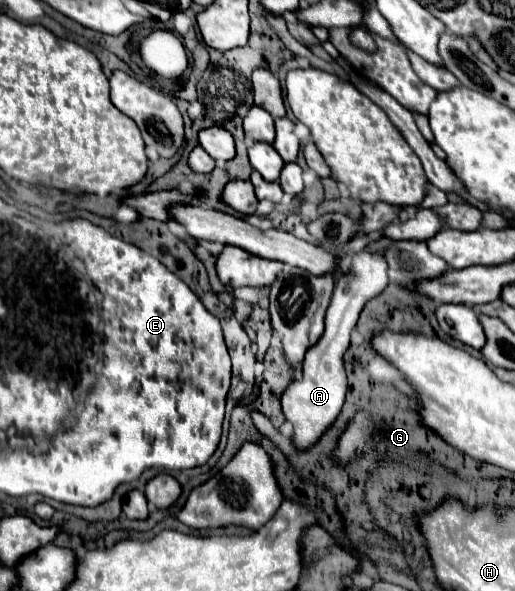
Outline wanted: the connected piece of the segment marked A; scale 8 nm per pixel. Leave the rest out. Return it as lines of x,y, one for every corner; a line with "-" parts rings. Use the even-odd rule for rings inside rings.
368,248
360,250
352,256
352,262
342,276
336,280
336,288
332,294
332,302
326,312
326,330
318,344
306,352
304,366
302,366
302,380
294,380
286,392
282,394
282,410
286,420
294,426
294,444
300,450
312,446
322,432
336,420
344,396
346,396
346,372
342,356
350,344
350,332
356,326
358,314
364,304
378,296
388,284
388,266
380,252
370,252

